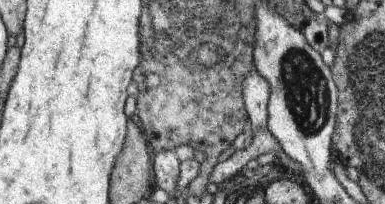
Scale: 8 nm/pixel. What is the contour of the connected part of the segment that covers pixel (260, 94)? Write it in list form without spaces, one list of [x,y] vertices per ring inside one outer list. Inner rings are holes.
[[[255,69],[247,77],[243,91],[253,134],[268,129],[270,93],[270,83]]]

